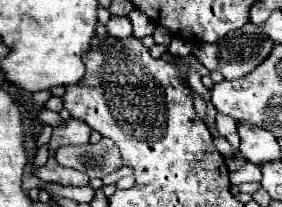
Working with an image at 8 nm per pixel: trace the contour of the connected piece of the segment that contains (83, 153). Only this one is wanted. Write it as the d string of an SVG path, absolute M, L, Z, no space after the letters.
M100 139L100 143L92 145L68 145L56 151L56 161L64 167L78 169L88 177L104 177L118 167L122 167L120 151L110 139Z

